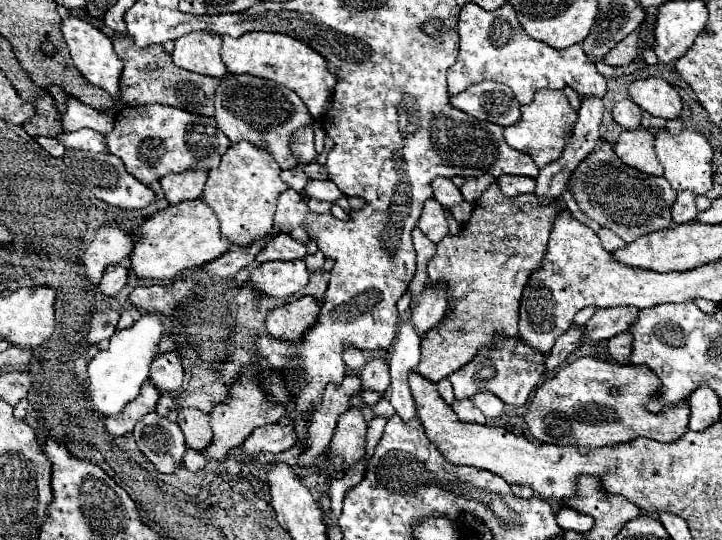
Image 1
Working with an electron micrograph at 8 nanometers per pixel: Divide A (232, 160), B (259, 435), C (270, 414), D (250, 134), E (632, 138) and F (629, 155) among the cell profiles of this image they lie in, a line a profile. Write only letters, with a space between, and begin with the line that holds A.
A
B
C
D
E F

